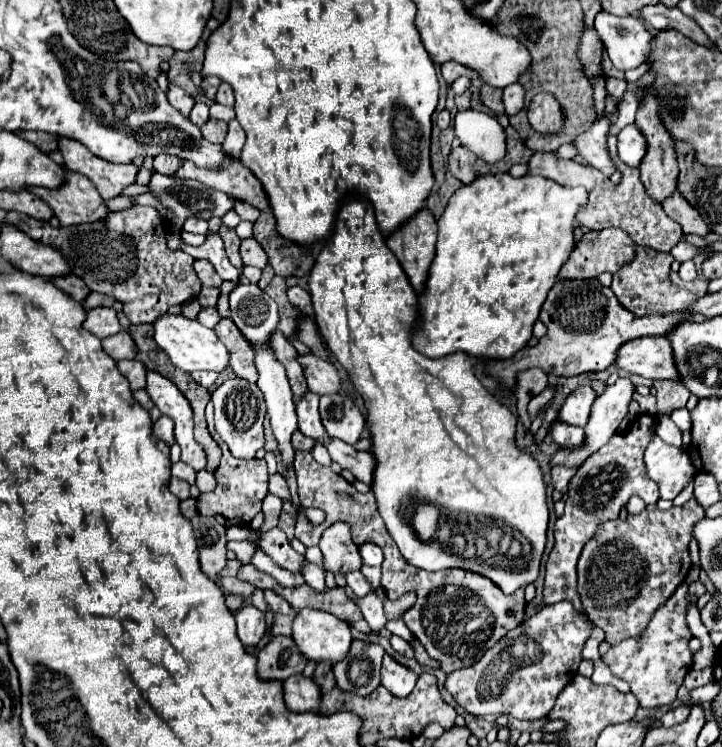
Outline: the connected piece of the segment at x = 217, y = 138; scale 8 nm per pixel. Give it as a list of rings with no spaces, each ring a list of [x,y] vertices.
[[[210,119],[208,125],[202,127],[200,131],[206,135],[208,141],[212,141],[212,143],[224,143],[226,133],[228,133],[228,123],[218,121],[218,119]]]

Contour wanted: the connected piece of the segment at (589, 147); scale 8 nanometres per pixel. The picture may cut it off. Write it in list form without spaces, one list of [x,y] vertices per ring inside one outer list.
[[[596,115],[592,125],[586,127],[586,131],[582,131],[572,145],[576,147],[578,155],[592,167],[596,167],[598,171],[602,171],[604,175],[612,175],[616,171],[616,167],[612,165],[608,151],[606,151],[606,133],[608,133],[610,121],[606,121],[604,115]]]

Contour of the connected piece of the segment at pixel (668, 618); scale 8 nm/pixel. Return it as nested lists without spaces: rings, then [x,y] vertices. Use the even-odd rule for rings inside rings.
[[[688,583],[678,585],[676,593],[654,613],[648,627],[638,637],[628,637],[602,655],[602,661],[606,661],[612,675],[630,685],[630,691],[636,695],[640,707],[650,709],[670,705],[676,699],[676,691],[682,685],[684,675],[690,671],[692,653],[688,649],[688,641],[692,639],[692,633],[686,625],[686,591]]]

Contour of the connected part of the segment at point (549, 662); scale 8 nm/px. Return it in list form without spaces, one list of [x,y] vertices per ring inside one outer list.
[[[570,601],[542,607],[534,617],[510,629],[498,645],[490,647],[474,665],[454,671],[446,679],[446,689],[468,713],[510,715],[516,719],[542,719],[550,713],[556,695],[578,673],[582,647],[590,635],[590,623],[570,605]]]

